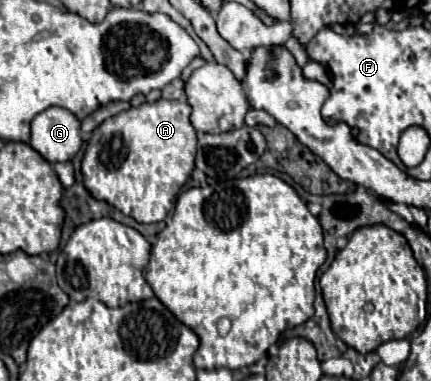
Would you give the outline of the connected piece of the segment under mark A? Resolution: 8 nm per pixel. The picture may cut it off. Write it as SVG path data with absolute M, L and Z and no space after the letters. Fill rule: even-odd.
M158 100L102 122L92 132L82 160L86 190L140 224L162 222L194 170L196 130L190 124L190 112L186 100Z

